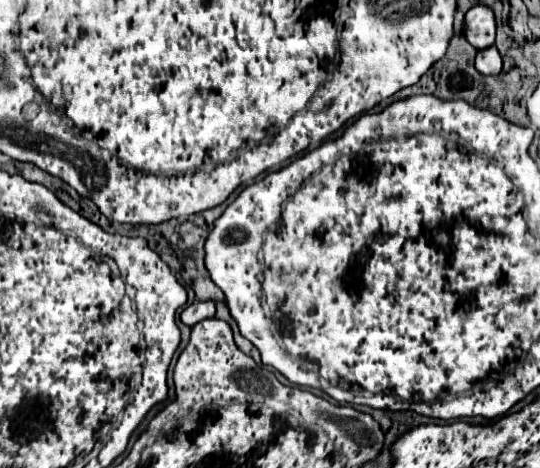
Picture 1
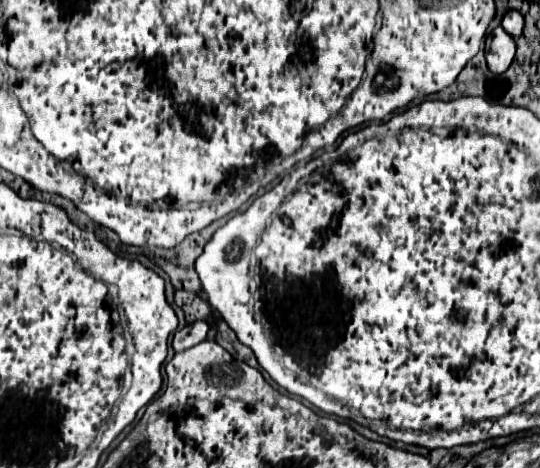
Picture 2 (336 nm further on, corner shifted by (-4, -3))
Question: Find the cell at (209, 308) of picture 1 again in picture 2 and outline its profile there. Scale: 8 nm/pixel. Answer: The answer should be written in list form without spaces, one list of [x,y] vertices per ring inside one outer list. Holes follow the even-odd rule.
[[[196,321],[192,325],[186,325],[184,329],[176,331],[174,337],[172,337],[172,347],[174,351],[184,351],[188,347],[194,347],[198,343],[202,343],[206,339],[206,333],[208,333],[208,323],[206,321]]]

